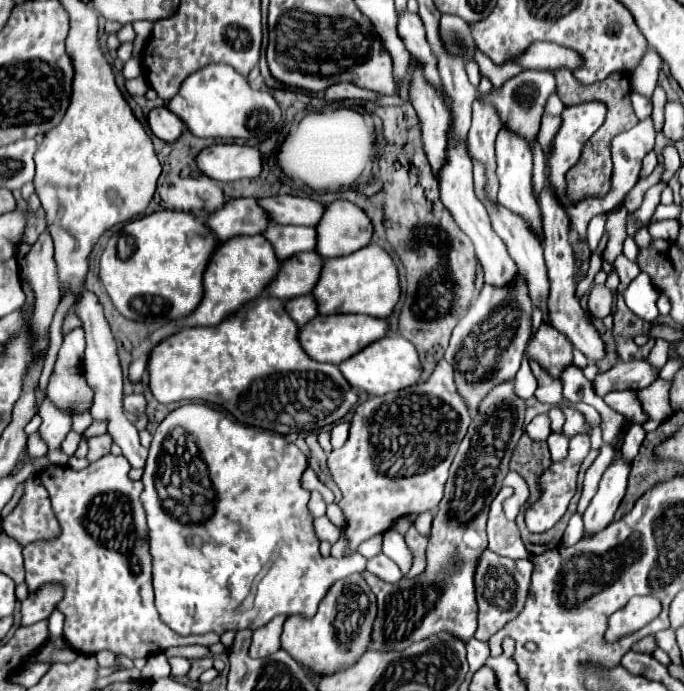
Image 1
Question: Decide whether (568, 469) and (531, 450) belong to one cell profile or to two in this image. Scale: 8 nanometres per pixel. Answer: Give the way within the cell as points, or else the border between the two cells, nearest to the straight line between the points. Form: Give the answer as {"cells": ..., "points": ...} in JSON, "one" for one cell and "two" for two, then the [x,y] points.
{"cells":"two","points":[[530,503],[533,504],[540,498],[541,488],[539,486],[539,478],[543,475],[543,473],[546,470],[550,468],[553,462]]}

